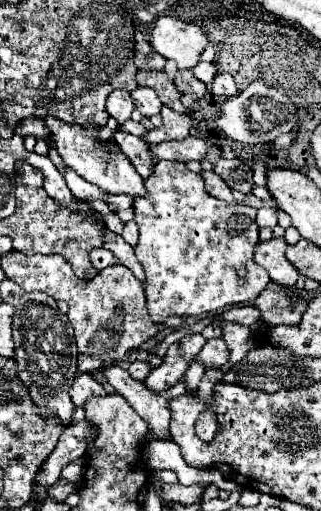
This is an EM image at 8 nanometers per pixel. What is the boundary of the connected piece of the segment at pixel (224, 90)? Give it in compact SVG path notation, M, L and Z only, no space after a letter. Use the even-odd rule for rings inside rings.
M219 73L211 83L211 91L219 97L233 97L237 93L237 87L235 87L235 81L227 73Z

